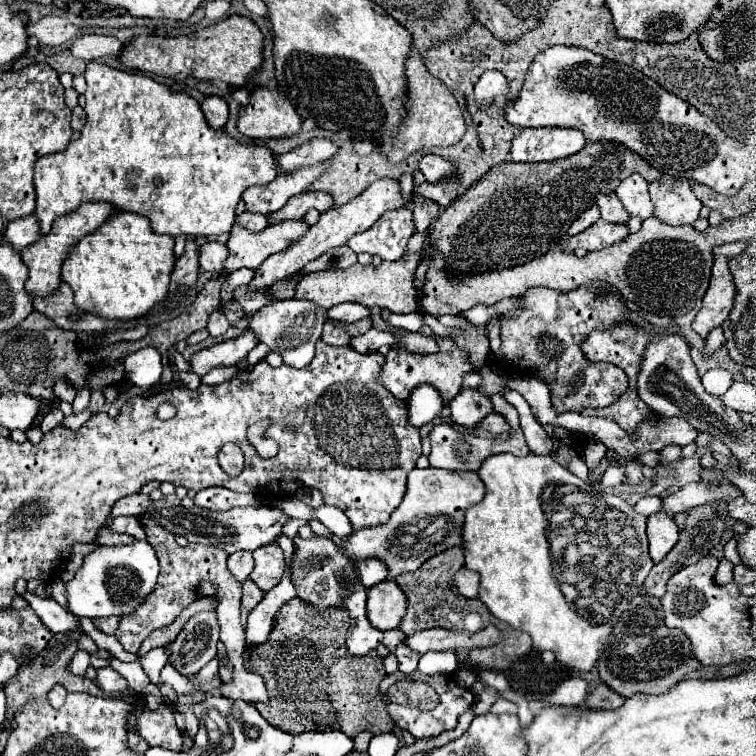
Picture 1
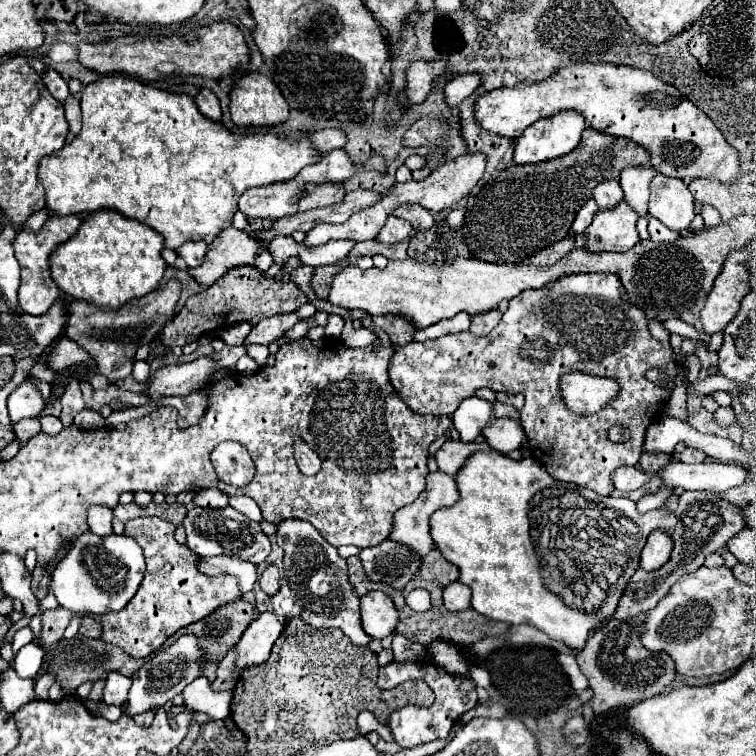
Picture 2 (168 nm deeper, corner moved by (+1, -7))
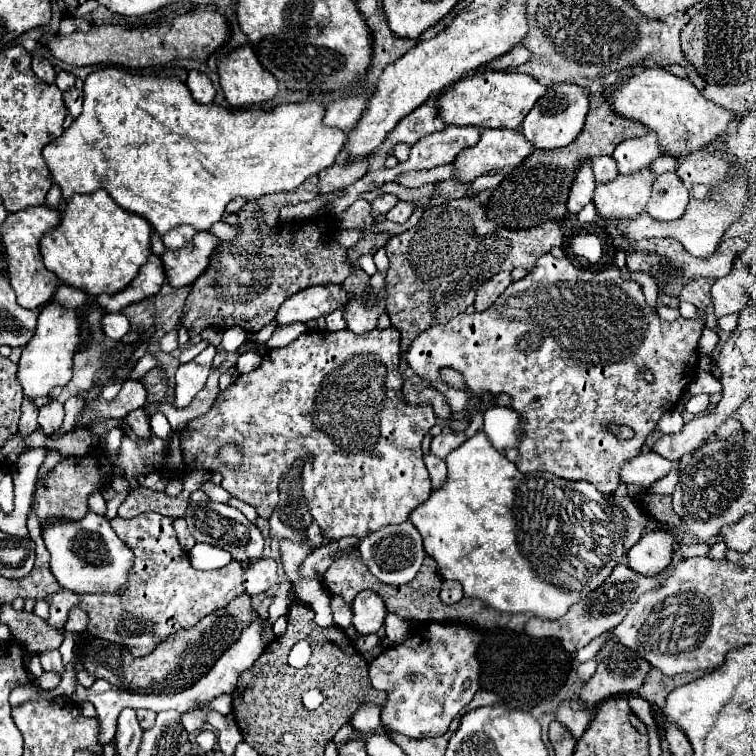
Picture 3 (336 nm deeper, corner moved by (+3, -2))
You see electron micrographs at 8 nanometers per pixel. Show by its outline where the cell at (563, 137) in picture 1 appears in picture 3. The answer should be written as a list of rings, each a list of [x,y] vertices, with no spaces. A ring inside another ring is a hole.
[[[556,83],[538,99],[532,111],[522,121],[524,137],[534,145],[534,149],[560,149],[570,145],[582,131],[588,113],[588,91],[574,83]]]

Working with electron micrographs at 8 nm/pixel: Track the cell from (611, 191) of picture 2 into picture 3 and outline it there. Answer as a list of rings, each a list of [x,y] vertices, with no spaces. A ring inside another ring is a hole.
[[[598,155],[592,159],[592,169],[594,169],[594,175],[596,175],[596,181],[598,183],[604,183],[604,181],[610,181],[618,175],[618,167],[614,163],[614,159],[610,155]]]

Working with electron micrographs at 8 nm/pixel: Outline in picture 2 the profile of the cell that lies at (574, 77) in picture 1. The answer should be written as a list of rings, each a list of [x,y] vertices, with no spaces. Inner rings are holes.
[[[576,62],[576,64],[558,68],[552,76],[548,76],[548,80],[518,82],[512,88],[498,88],[476,100],[478,124],[484,130],[490,130],[494,134],[500,134],[512,140],[516,140],[536,120],[554,116],[556,112],[564,112],[564,110],[582,112],[586,126],[596,132],[628,138],[640,144],[642,148],[648,150],[654,170],[664,176],[682,178],[684,182],[690,182],[694,178],[714,178],[722,184],[730,184],[730,182],[736,182],[736,178],[740,178],[738,152],[724,140],[716,124],[702,110],[698,110],[690,100],[686,100],[674,86],[664,84],[652,72],[646,72],[646,70],[634,70],[630,66],[618,66],[618,64]]]

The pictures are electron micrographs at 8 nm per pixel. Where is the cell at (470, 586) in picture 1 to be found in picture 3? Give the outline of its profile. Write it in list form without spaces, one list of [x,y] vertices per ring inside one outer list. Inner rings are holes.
[[[444,581],[444,583],[442,583],[440,599],[442,599],[444,603],[452,605],[452,603],[458,603],[462,597],[464,597],[464,593],[462,593],[462,585],[460,585],[458,581]]]

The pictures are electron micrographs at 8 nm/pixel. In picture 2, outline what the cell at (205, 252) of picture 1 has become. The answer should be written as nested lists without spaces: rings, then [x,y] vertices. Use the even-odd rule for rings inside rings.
[[[190,242],[190,244],[180,246],[176,252],[186,260],[188,268],[196,268],[204,262],[206,250],[208,250],[208,244],[204,244],[204,242]]]

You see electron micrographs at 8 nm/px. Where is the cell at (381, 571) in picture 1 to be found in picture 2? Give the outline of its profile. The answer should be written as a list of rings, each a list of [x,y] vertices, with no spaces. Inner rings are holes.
[[[384,540],[372,548],[362,548],[358,558],[372,582],[386,582],[392,588],[402,588],[420,568],[420,558],[392,540]]]

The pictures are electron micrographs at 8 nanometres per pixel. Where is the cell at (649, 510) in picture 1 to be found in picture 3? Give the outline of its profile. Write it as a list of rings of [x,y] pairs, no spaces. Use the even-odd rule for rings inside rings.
[[[680,469],[678,471],[670,471],[670,475],[666,475],[666,477],[662,477],[658,483],[654,483],[650,489],[654,491],[654,493],[658,493],[658,495],[670,495],[670,493],[674,493],[674,487],[676,487],[676,483],[678,483],[678,473],[680,473]]]

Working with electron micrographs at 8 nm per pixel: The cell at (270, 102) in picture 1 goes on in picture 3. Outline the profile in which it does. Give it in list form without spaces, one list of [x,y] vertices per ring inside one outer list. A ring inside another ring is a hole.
[[[242,45],[218,61],[220,87],[232,107],[264,103],[278,93],[278,83],[266,71],[250,45]]]

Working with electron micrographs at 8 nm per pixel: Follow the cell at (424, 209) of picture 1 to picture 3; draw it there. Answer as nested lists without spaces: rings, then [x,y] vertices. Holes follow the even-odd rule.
[[[386,193],[386,195],[376,197],[370,205],[372,205],[372,211],[374,211],[374,213],[382,213],[382,215],[386,215],[386,213],[394,207],[394,203],[398,203],[398,197]]]

